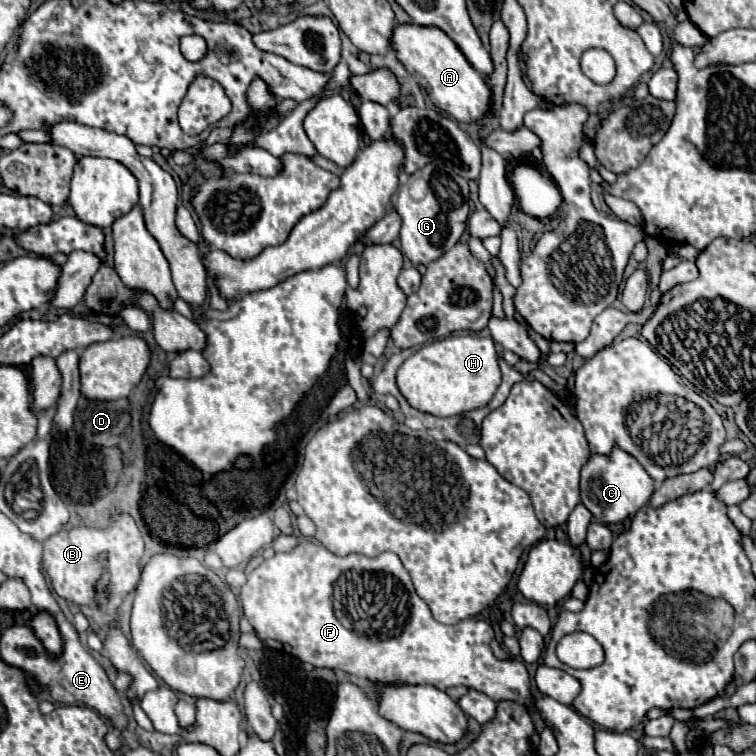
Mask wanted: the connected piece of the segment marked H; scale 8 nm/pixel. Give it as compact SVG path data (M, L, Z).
M470 333L450 335L420 347L402 363L396 379L398 389L414 409L436 417L452 417L488 405L502 381L494 341Z

